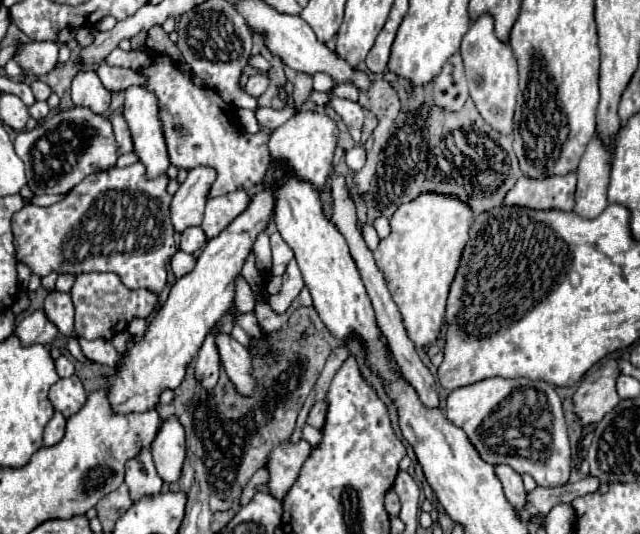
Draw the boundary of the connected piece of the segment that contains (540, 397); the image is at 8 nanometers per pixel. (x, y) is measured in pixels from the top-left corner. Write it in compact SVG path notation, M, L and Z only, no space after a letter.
M483 379L473 385L459 387L449 393L447 405L445 405L447 419L461 427L471 441L471 445L477 449L479 457L491 465L509 465L521 475L531 475L537 485L541 487L561 487L569 481L571 475L571 447L567 437L567 425L563 417L561 399L555 393L555 387L543 381L531 381L531 379Z

